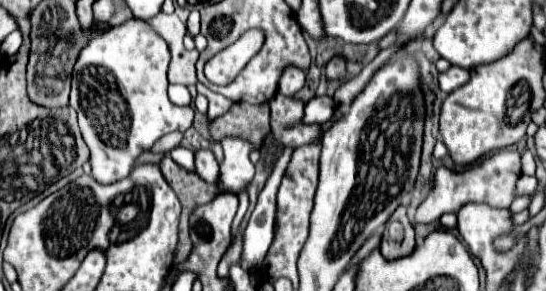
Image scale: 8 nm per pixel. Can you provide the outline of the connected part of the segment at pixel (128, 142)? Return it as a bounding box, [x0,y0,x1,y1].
[70,19,194,184]

